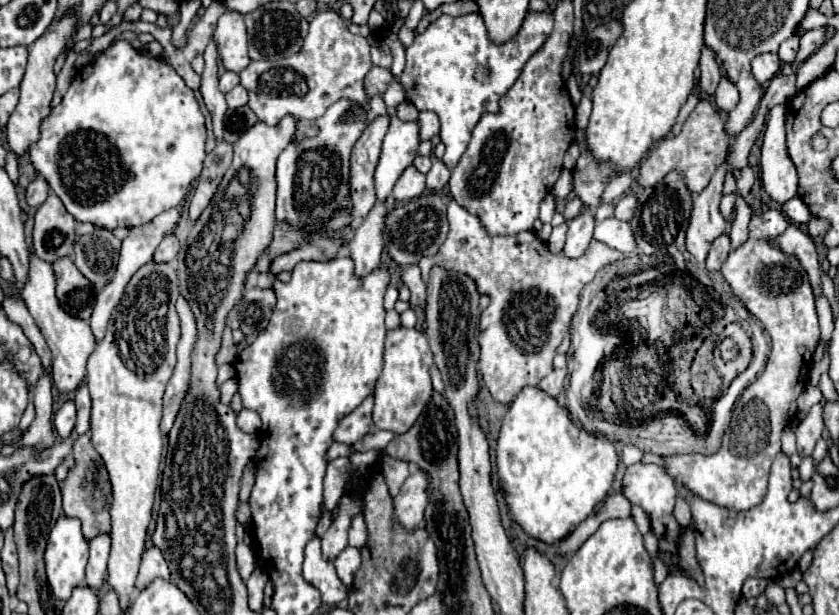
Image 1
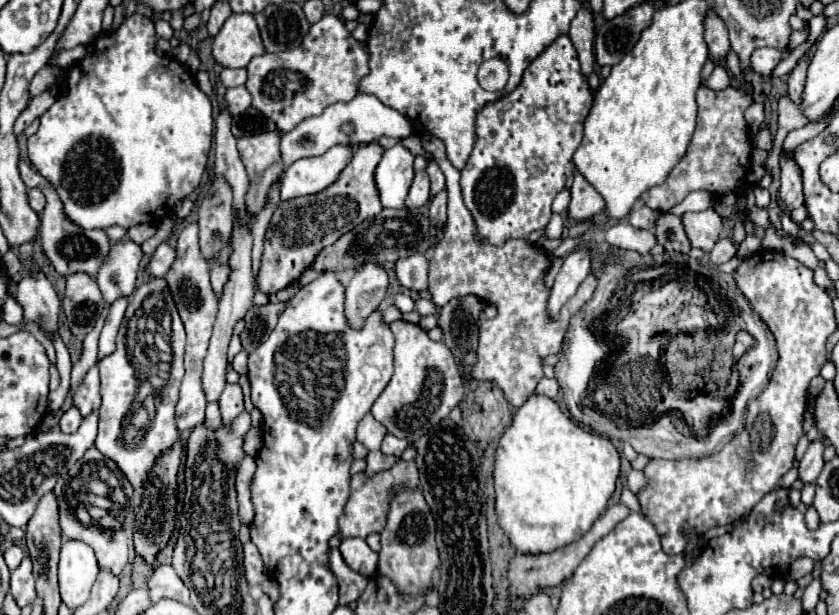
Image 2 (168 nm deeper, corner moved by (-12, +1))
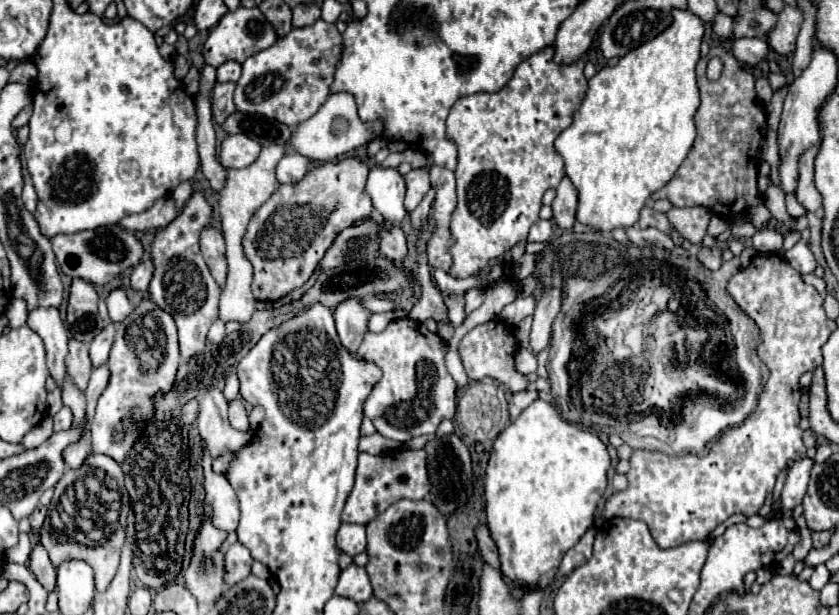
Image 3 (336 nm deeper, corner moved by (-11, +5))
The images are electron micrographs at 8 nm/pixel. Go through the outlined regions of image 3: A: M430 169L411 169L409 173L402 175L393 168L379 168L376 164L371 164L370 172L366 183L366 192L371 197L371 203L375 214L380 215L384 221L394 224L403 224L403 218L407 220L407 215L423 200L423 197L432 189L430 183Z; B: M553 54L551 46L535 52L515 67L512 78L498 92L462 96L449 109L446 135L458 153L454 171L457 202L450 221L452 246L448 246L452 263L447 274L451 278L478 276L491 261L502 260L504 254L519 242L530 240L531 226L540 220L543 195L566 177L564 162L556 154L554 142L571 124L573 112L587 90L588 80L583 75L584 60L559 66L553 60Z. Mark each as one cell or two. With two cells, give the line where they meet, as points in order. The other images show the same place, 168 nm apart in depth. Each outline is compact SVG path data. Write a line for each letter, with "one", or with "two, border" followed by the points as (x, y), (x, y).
A: two, border (403, 175), (402, 178), (405, 184), (403, 207), (408, 212)
B: one

